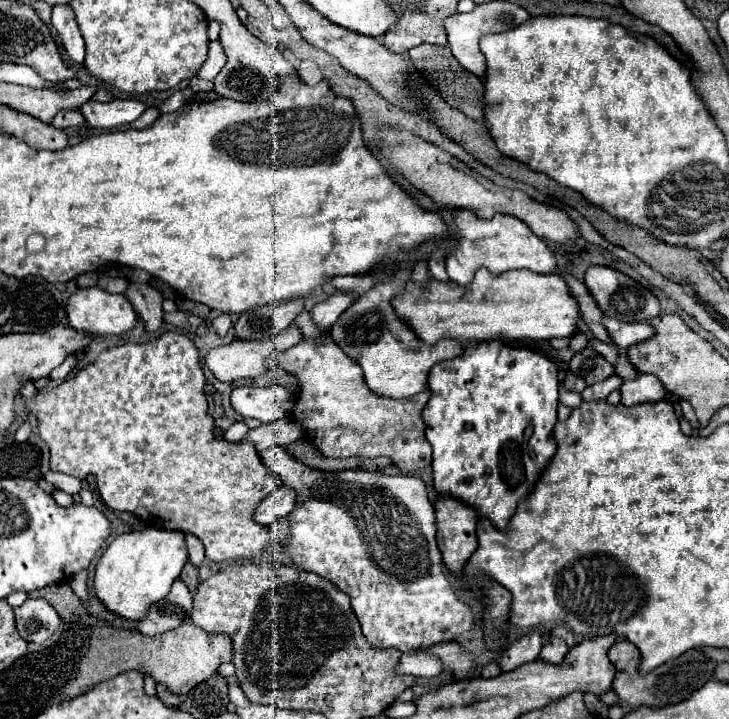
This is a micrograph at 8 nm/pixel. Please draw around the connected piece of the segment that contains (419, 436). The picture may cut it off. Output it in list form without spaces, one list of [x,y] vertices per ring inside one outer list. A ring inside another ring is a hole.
[[[325,338],[321,344],[315,344],[313,340],[303,340],[297,346],[289,348],[283,354],[273,356],[271,368],[283,368],[287,372],[297,374],[299,380],[299,398],[293,408],[293,418],[301,420],[301,426],[305,432],[313,438],[317,448],[327,458],[347,458],[347,456],[361,456],[361,458],[377,458],[387,456],[391,458],[401,470],[413,472],[425,466],[431,466],[431,444],[425,438],[425,422],[421,418],[421,412],[431,396],[429,390],[413,396],[413,398],[385,398],[377,396],[369,390],[363,370],[357,366],[353,358],[349,358],[337,344],[333,344],[331,338]]]

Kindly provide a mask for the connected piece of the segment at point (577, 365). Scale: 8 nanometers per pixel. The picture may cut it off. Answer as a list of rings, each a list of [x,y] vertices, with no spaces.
[[[589,346],[583,352],[579,352],[571,358],[569,370],[573,374],[581,376],[583,380],[587,380],[587,386],[591,386],[595,382],[601,382],[601,380],[605,380],[613,374],[613,366]]]

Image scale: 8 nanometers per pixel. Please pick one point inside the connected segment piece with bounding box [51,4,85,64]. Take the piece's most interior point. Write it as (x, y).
(62, 20)

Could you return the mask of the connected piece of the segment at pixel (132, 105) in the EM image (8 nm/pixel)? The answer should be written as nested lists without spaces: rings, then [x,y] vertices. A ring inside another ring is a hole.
[[[117,98],[117,100],[111,100],[107,104],[89,100],[79,110],[93,128],[111,130],[111,128],[127,126],[127,124],[135,122],[137,118],[141,118],[141,114],[145,112],[145,106],[141,102],[137,102],[137,100],[121,100],[121,98]]]

